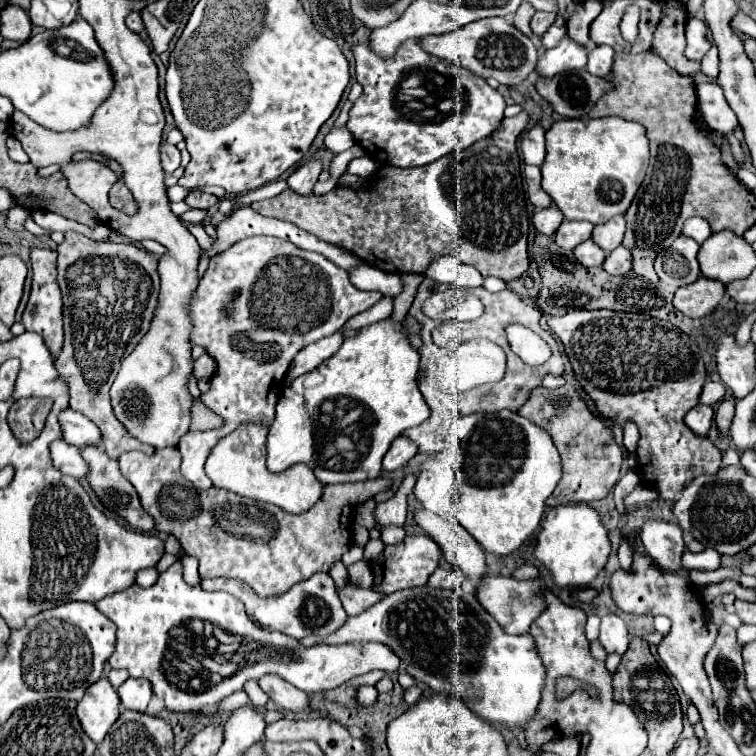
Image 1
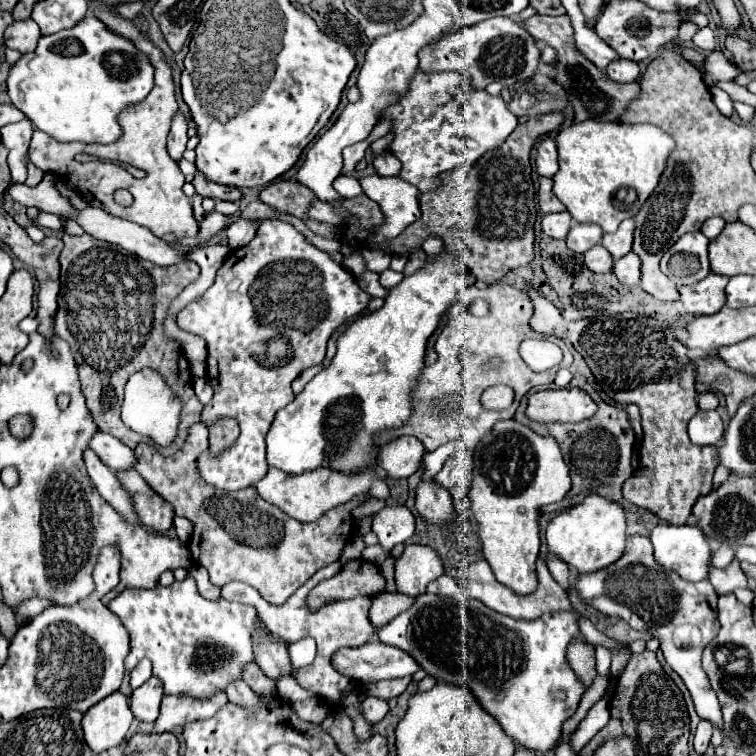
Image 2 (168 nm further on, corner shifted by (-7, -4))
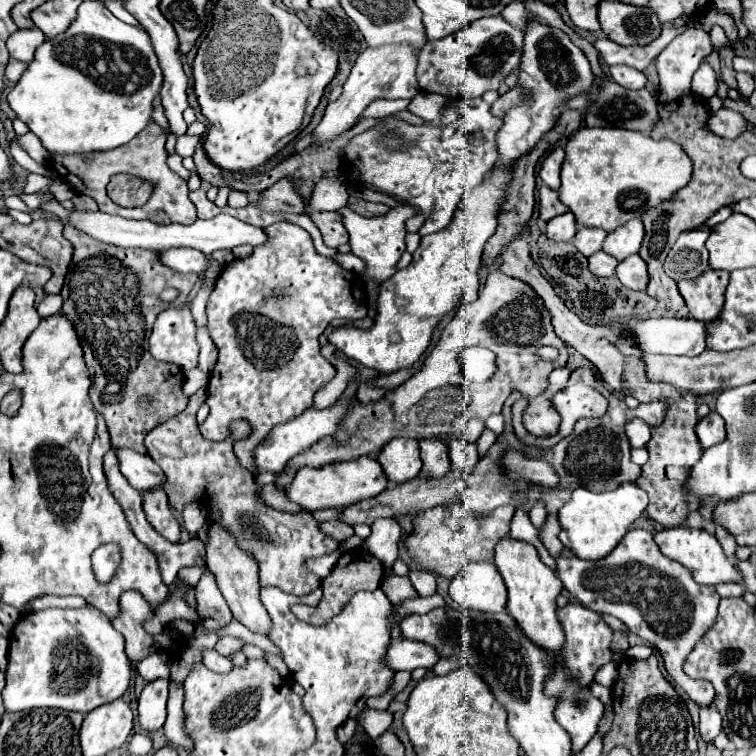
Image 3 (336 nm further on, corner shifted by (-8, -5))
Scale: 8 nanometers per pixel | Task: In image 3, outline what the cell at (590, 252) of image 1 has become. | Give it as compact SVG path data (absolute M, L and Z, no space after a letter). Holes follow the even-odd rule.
M596 251L594 255L590 255L588 263L590 263L590 271L596 277L610 277L610 275L614 275L614 269L618 265L618 261L612 255L604 253L604 251Z

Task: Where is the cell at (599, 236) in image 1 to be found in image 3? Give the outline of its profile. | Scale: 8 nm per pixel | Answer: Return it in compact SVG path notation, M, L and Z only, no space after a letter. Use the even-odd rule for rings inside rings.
M632 219L624 227L608 233L602 249L606 253L610 253L612 257L616 257L618 261L622 261L628 255L638 253L642 237L644 237L644 225L642 225L642 221L640 219Z

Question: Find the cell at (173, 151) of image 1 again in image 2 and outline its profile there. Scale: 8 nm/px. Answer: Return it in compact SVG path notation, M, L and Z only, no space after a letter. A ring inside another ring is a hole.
M177 112L171 120L171 130L167 136L167 152L171 154L173 160L179 160L185 152L185 144L187 144L189 136L187 136L187 120L181 112Z

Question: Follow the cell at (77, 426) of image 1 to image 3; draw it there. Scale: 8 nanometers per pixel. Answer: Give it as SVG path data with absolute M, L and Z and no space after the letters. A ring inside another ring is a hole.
M114 447L114 451L116 451L116 457L118 457L120 473L138 491L160 487L164 483L162 469L148 455L134 451L134 449L116 449Z

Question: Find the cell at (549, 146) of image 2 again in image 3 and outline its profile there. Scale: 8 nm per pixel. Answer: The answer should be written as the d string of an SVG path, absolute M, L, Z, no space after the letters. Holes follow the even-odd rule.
M556 147L544 157L544 161L540 165L540 173L538 175L552 189L560 187L560 165L562 165L562 161L564 161L564 149Z

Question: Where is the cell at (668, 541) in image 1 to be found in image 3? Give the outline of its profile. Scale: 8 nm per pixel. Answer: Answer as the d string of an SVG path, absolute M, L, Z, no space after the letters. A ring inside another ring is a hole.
M676 527L676 529L662 529L654 535L656 545L660 547L662 555L666 555L672 561L678 561L684 565L696 583L700 585L718 585L718 583L742 583L738 569L734 567L734 559L728 559L718 543L718 539L704 531L704 529L692 529L692 527Z

